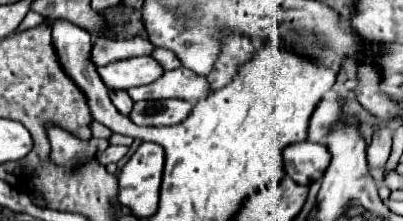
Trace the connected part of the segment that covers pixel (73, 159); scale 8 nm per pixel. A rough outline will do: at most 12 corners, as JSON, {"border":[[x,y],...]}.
{"border":[[56,124],[48,126],[50,160],[76,166],[110,146],[94,136],[82,140]]}

